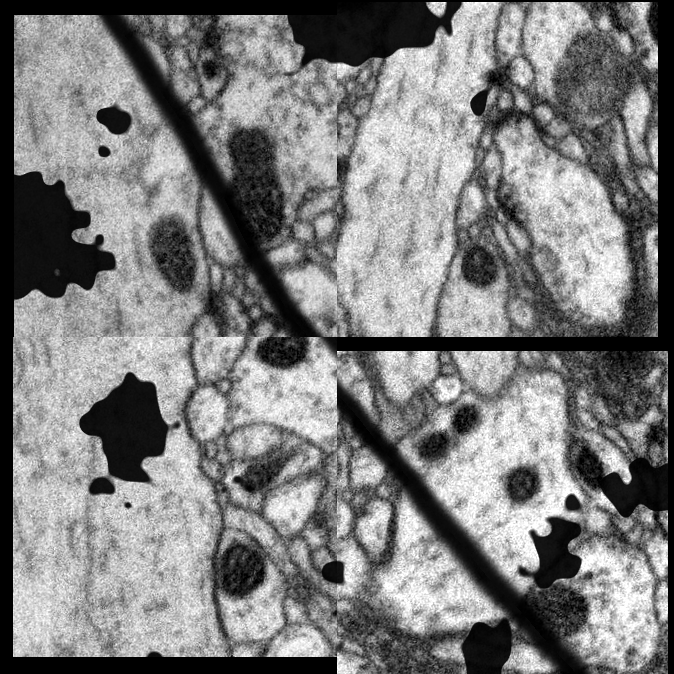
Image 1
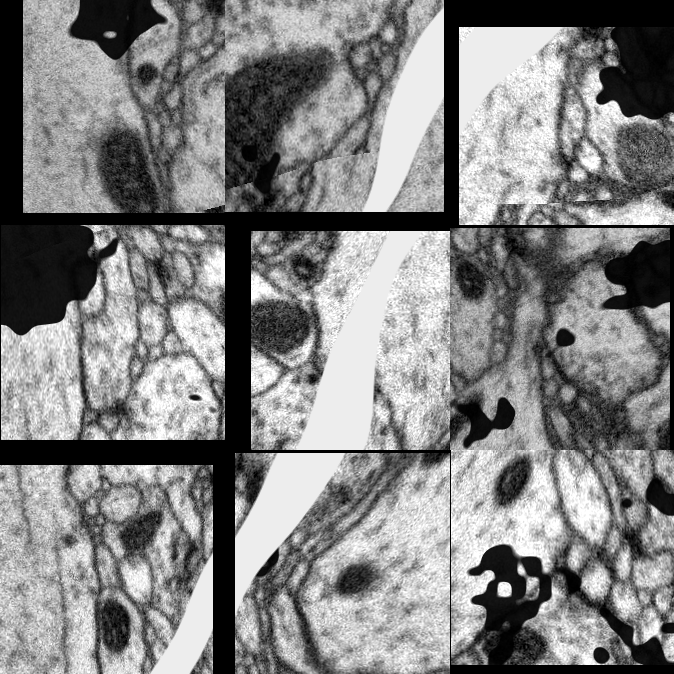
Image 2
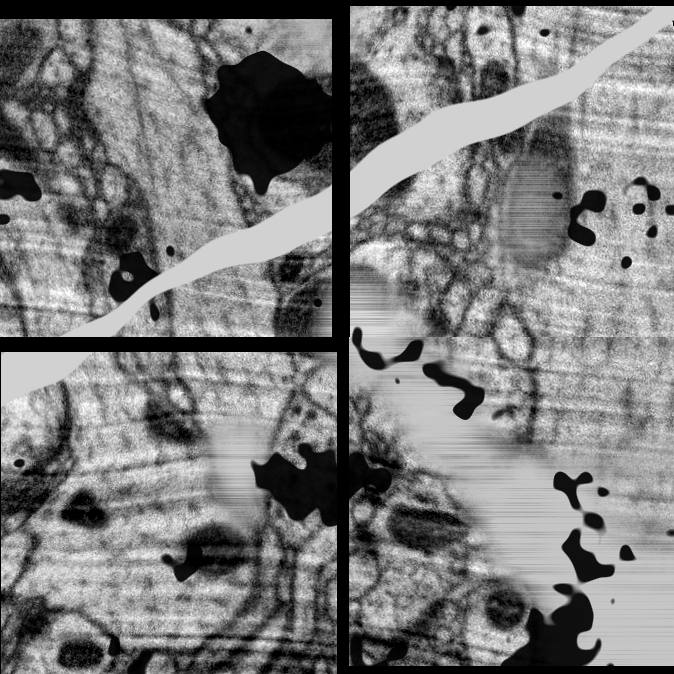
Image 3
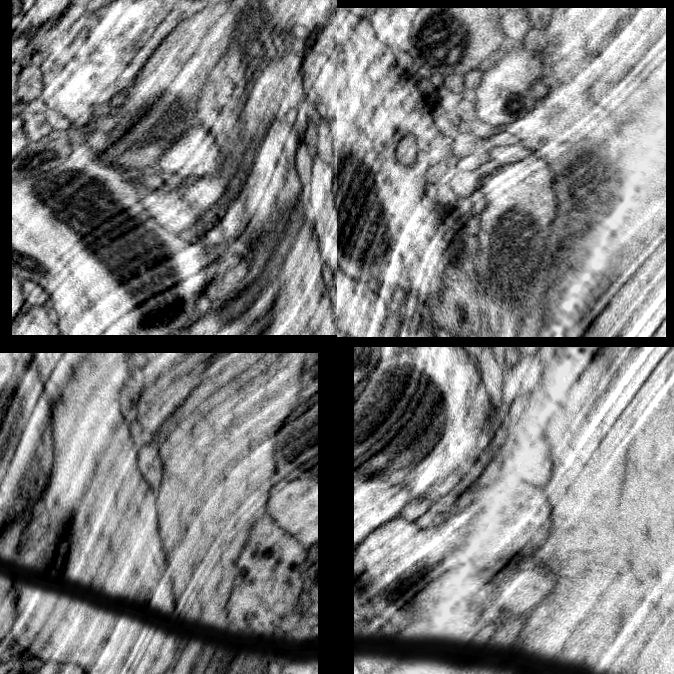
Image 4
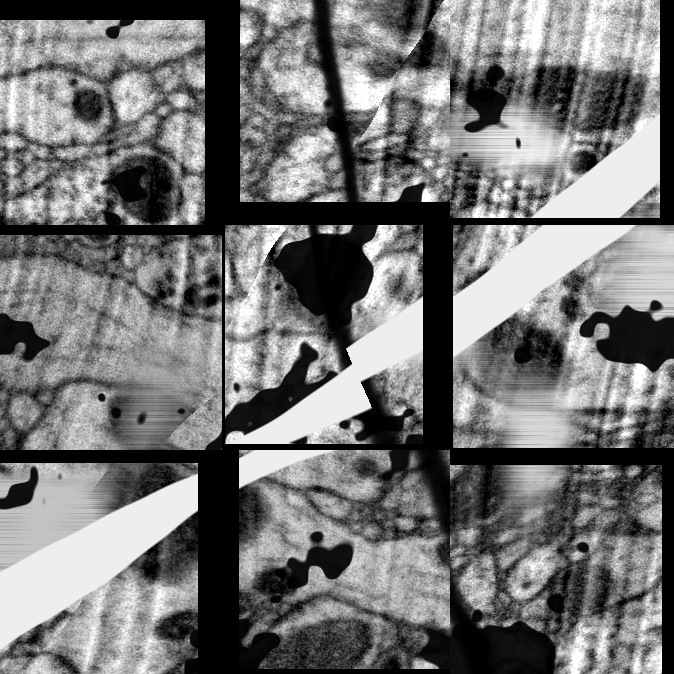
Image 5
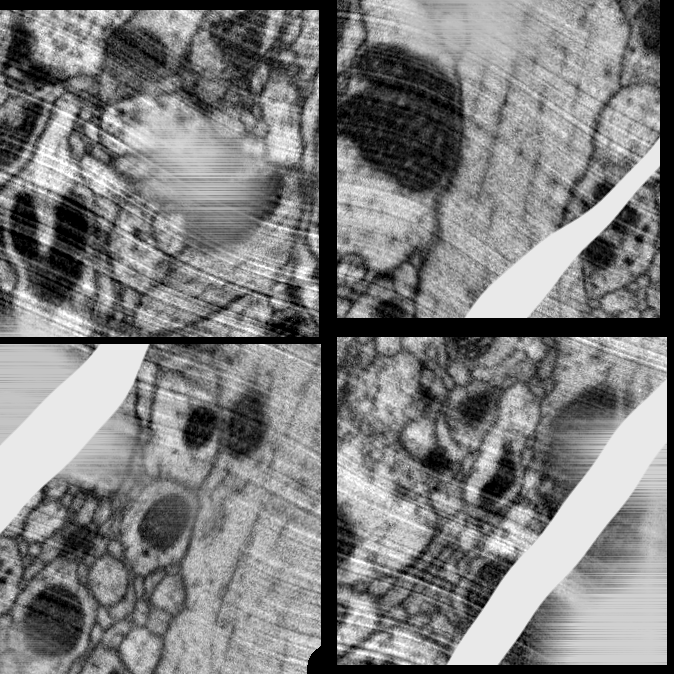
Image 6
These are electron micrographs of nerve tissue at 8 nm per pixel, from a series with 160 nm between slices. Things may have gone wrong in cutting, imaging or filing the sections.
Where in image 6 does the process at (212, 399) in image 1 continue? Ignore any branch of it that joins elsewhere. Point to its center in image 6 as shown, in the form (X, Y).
(170, 594)

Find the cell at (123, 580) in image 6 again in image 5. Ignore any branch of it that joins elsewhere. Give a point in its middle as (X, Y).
(191, 141)

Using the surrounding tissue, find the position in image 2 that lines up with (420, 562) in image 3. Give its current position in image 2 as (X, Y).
(164, 583)

